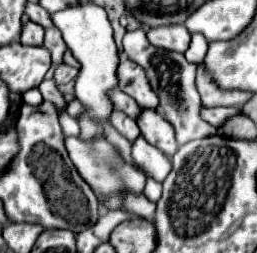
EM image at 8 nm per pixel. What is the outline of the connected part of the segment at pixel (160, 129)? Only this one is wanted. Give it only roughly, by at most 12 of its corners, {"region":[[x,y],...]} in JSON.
{"region":[[141,109],[137,125],[147,143],[167,157],[177,151],[171,123]]}

